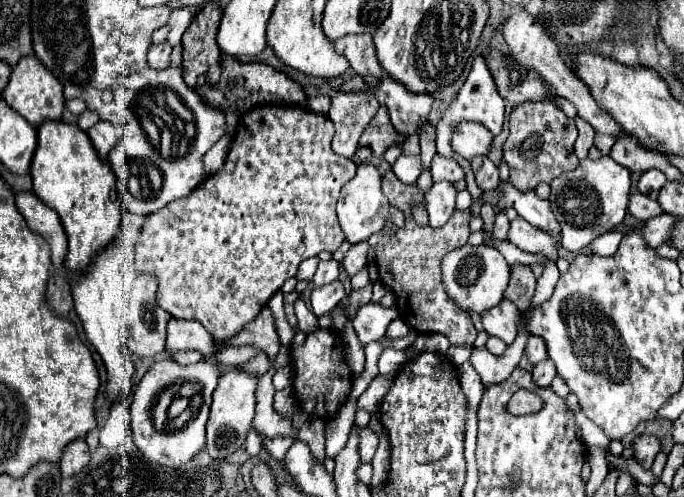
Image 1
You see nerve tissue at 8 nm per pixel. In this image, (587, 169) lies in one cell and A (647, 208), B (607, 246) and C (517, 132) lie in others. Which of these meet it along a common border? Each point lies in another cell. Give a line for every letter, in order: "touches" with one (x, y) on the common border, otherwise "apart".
A: touches (628, 205)
B: touches (598, 237)
C: touches (564, 173)

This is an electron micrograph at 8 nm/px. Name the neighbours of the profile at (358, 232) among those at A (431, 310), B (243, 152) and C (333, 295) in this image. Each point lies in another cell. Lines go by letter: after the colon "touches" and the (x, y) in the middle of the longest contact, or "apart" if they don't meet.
A: touches (373, 234)
B: touches (336, 204)
C: apart

